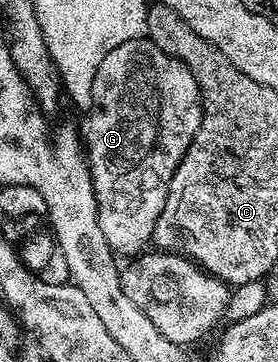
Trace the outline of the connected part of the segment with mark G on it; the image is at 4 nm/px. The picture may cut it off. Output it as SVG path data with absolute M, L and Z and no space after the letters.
M139 38L124 42L120 46L116 46L116 50L109 52L104 58L104 62L100 62L100 66L96 70L94 81L92 82L92 106L84 116L84 120L86 120L84 155L88 161L92 186L94 187L96 202L98 203L100 230L104 230L104 238L108 238L108 246L114 251L115 257L123 258L122 256L126 256L125 258L134 258L153 241L154 227L160 218L160 210L164 210L164 202L168 198L170 183L176 174L178 163L184 158L184 154L196 134L196 130L200 130L201 117L202 95L196 86L196 78L192 78L192 70L188 70L188 66L184 66L184 62L180 62L176 58L164 54L164 50L160 50L160 46L153 44L149 38Z

